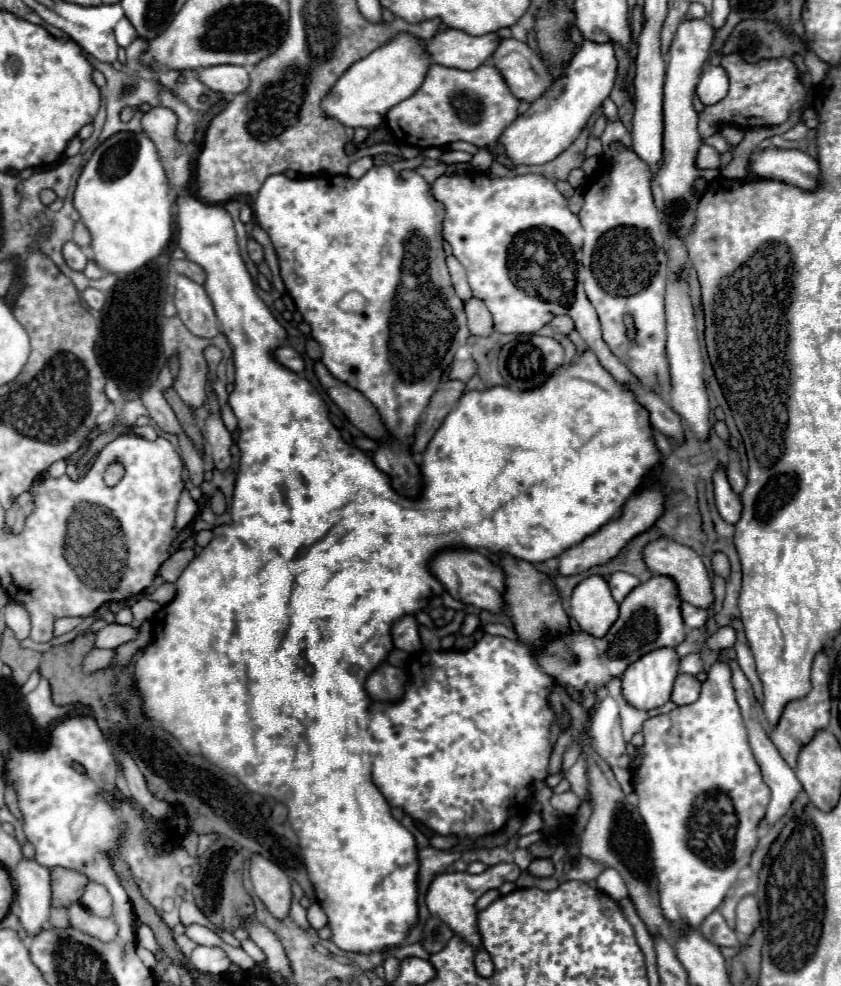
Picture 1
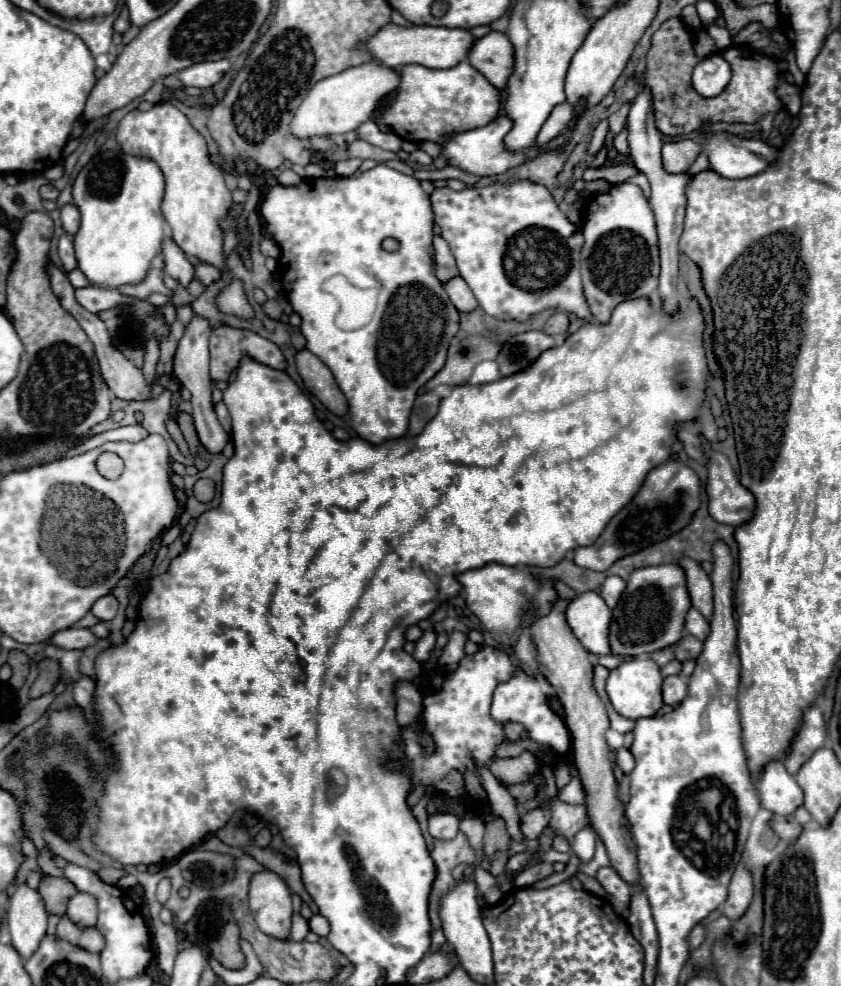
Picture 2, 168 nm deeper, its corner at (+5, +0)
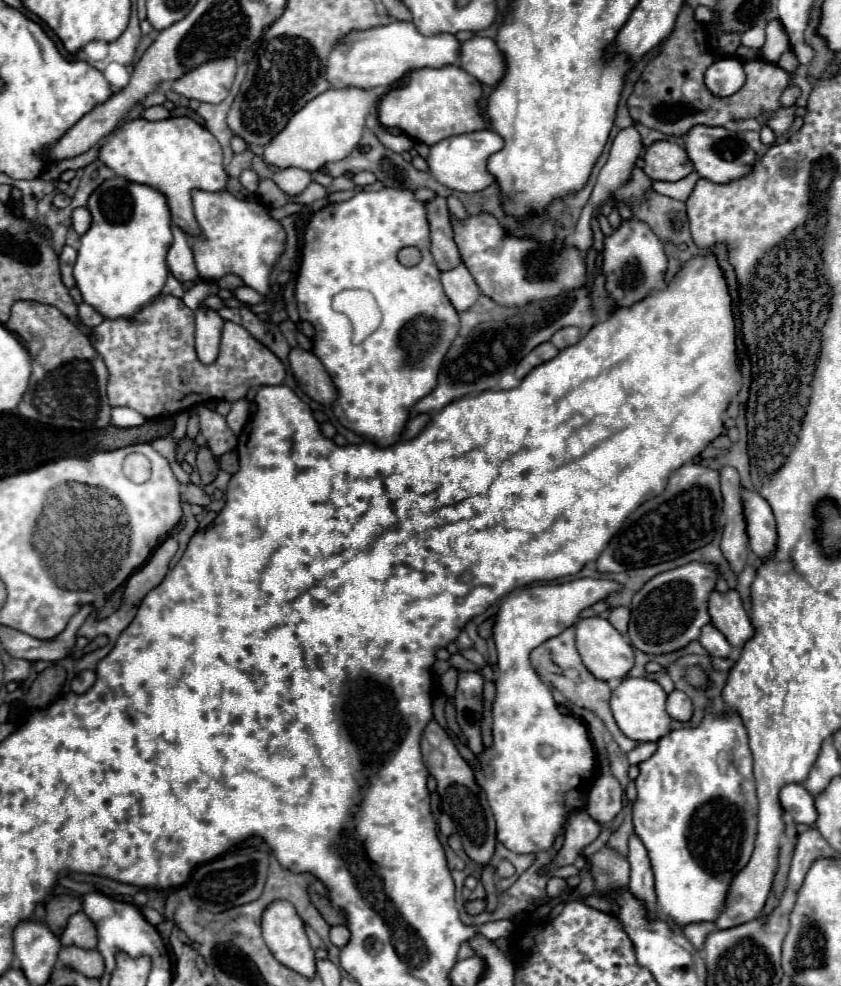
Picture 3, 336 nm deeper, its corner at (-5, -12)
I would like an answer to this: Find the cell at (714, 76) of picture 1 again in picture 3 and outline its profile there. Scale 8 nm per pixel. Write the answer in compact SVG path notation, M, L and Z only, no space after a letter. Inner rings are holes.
M721 58L705 72L705 86L713 96L731 96L745 84L743 64L737 58Z

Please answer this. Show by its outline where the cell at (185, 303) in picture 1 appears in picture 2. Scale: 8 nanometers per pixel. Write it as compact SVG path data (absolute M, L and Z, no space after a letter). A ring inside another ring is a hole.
M173 238L163 240L163 260L165 260L165 272L179 282L179 286L187 288L189 282L195 276L193 264L187 260L185 252L173 242Z

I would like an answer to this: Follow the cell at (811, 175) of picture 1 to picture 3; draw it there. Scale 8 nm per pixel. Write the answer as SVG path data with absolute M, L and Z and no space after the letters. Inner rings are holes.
M695 126L693 130L689 130L689 134L685 134L683 146L695 170L699 172L699 176L717 184L727 184L727 182L747 176L753 170L755 160L757 160L755 150L745 140L741 140L737 132L731 132L719 126Z

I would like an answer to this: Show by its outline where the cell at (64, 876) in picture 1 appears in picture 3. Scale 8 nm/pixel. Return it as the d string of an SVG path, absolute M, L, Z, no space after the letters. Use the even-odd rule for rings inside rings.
M61 894L61 896L53 896L47 904L47 916L45 922L49 922L49 928L61 936L61 932L65 930L65 924L69 922L69 918L81 910L81 900L69 894Z

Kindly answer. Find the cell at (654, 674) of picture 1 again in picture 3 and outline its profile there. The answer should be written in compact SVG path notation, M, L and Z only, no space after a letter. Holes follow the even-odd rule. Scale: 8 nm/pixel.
M623 678L617 690L611 696L611 710L615 716L617 726L623 730L625 736L637 742L657 742L657 738L665 736L671 730L671 718L665 712L665 690L649 678Z

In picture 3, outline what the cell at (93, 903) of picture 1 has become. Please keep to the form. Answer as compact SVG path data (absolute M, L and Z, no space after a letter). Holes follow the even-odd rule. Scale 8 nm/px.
M77 912L77 914L73 914L73 918L69 918L69 924L67 924L65 932L61 934L61 944L97 948L97 928L85 912Z

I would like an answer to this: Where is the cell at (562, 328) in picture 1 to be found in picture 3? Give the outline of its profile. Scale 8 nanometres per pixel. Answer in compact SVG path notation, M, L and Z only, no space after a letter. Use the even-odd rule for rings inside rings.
M571 326L571 328L561 328L561 330L557 330L557 332L553 334L551 342L553 342L559 350L565 350L565 348L569 348L569 346L577 344L577 342L579 342L579 338L581 338L581 330Z

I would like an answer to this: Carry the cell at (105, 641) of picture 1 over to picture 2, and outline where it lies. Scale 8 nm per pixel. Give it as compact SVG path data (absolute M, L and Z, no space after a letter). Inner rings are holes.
M67 628L67 630L59 630L49 638L49 644L57 646L57 648L65 648L65 650L83 650L87 646L93 646L97 642L97 638L93 636L91 630L79 630L79 628Z

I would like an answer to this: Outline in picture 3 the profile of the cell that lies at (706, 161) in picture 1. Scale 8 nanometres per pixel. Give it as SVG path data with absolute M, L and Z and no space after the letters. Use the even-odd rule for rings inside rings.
M661 140L647 148L643 156L643 170L651 180L677 182L693 172L693 162L683 146Z

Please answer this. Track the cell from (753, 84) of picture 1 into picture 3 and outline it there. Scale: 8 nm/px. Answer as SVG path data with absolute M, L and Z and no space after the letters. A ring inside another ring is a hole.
M685 6L679 12L675 30L665 40L661 52L657 58L653 58L641 78L637 80L633 94L627 100L631 118L635 122L641 122L649 128L655 128L663 132L665 136L685 136L693 126L705 124L705 126L727 126L731 120L745 120L745 118L759 118L763 114L777 112L781 108L781 92L789 84L789 74L781 70L777 64L763 62L763 60L747 60L743 62L743 68L747 72L747 80L739 92L727 98L711 96L711 92L703 86L699 90L699 98L687 98L683 94L685 80L703 80L703 74L707 70L707 30L703 24L699 24L693 18L693 10Z

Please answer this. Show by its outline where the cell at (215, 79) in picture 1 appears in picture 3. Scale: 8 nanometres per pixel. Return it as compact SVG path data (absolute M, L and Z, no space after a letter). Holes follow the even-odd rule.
M219 58L199 66L173 82L173 90L183 94L185 98L193 98L199 102L219 104L227 98L229 88L237 74L237 62L233 58Z

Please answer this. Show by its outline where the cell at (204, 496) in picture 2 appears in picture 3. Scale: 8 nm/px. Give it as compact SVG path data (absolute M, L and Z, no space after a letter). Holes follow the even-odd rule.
M189 484L189 486L185 488L183 496L185 496L185 500L187 500L189 504L199 504L199 506L203 506L203 508L207 508L209 502L211 502L211 498L203 492L203 488L201 488L201 486L195 486L195 484Z

